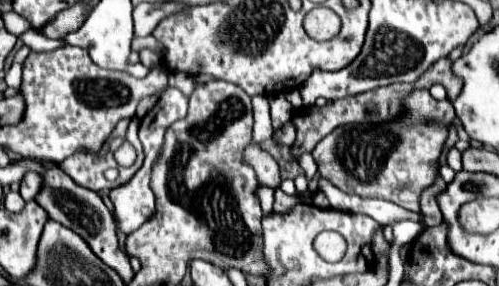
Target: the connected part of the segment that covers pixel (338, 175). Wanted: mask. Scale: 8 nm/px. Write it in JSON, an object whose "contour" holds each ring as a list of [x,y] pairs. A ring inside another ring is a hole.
{"contour":[[[414,91],[406,99],[406,113],[394,121],[380,125],[342,125],[334,129],[326,139],[322,139],[312,151],[318,165],[318,173],[328,177],[344,193],[356,193],[360,197],[382,197],[402,205],[408,211],[420,211],[420,193],[424,187],[432,185],[438,173],[438,155],[446,141],[446,133],[454,121],[456,113],[448,99],[436,101],[428,91]]]}

